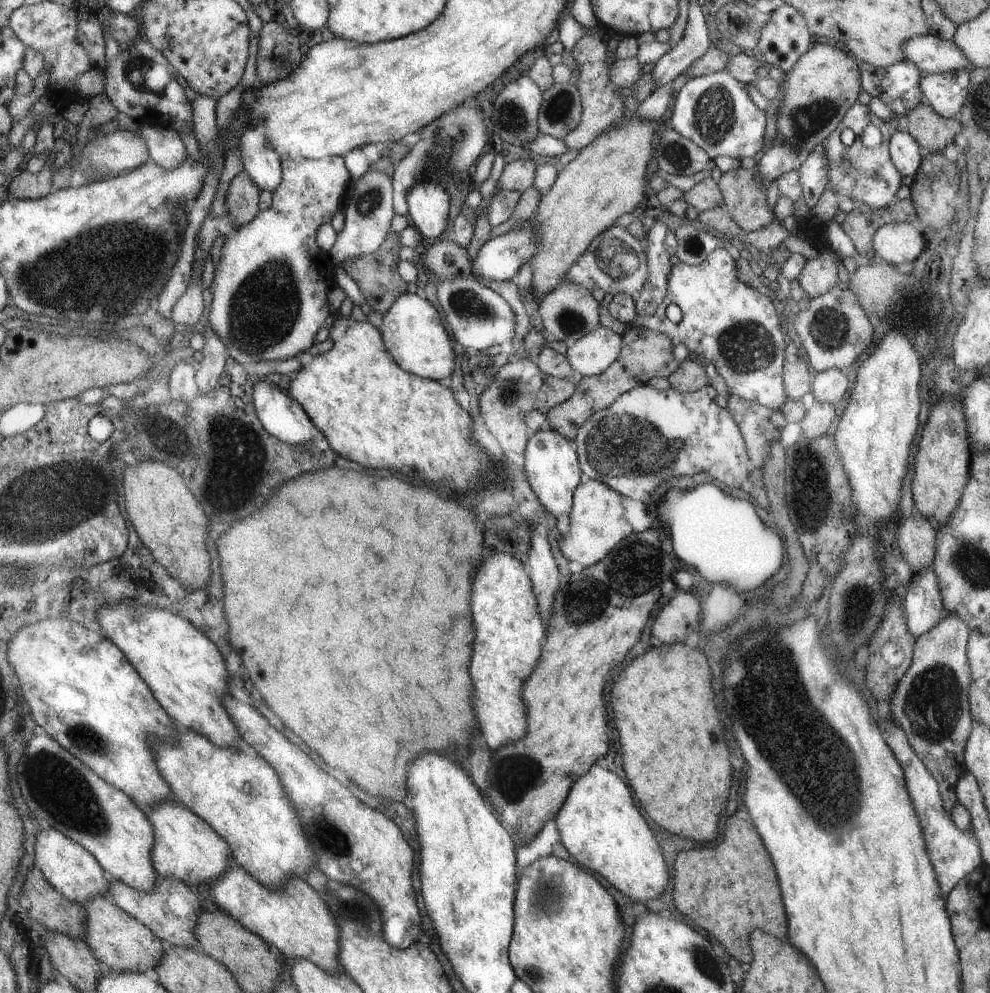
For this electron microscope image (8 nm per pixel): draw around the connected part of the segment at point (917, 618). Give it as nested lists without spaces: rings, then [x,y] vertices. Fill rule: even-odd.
[[[927,568],[919,574],[912,574],[903,598],[903,610],[907,632],[917,640],[921,634],[929,632],[945,614],[940,597],[936,572]]]

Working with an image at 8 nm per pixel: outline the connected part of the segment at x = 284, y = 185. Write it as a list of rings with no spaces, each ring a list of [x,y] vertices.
[[[283,156],[280,165],[283,175],[272,192],[271,206],[226,235],[208,288],[212,296],[207,313],[208,324],[225,344],[227,356],[242,364],[285,360],[295,356],[303,359],[303,352],[315,344],[315,330],[323,326],[323,320],[329,314],[329,262],[323,262],[321,256],[317,256],[319,250],[318,244],[315,244],[315,230],[321,223],[329,223],[333,214],[342,207],[351,185],[349,172],[341,156],[322,159]]]

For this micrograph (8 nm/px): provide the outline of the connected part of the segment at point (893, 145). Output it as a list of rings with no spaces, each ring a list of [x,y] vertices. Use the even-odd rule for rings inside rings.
[[[897,131],[889,140],[893,164],[901,176],[913,177],[920,168],[923,151],[917,141],[906,131]]]

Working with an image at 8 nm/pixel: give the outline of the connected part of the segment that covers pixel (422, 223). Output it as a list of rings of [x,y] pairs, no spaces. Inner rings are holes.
[[[439,182],[413,184],[408,196],[408,220],[422,238],[437,238],[447,228],[447,194]]]

